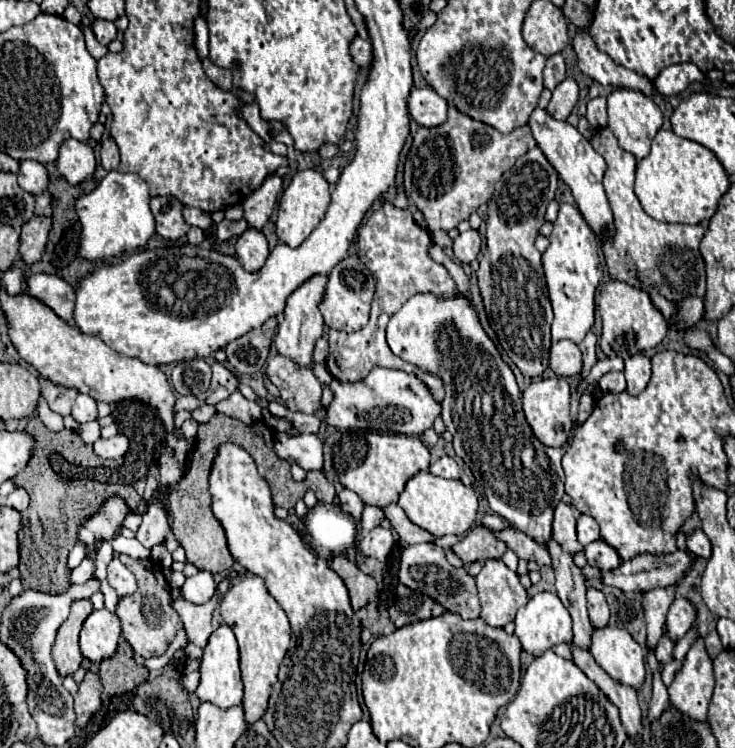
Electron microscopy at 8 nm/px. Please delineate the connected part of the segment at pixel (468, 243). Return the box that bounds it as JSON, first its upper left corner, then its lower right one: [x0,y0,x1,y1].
[454,229,480,263]

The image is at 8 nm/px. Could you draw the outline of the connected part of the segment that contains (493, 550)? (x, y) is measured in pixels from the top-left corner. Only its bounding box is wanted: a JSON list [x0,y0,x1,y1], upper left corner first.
[452,527,506,565]

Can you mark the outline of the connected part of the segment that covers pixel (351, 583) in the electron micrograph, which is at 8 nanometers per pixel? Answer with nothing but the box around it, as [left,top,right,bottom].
[332,555,376,611]

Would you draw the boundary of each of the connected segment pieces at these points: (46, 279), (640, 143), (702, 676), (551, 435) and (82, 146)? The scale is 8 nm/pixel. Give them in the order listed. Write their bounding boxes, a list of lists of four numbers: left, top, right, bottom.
[[26,273,76,321],[608,89,662,159],[668,635,714,721],[522,377,572,447],[56,139,96,185]]

